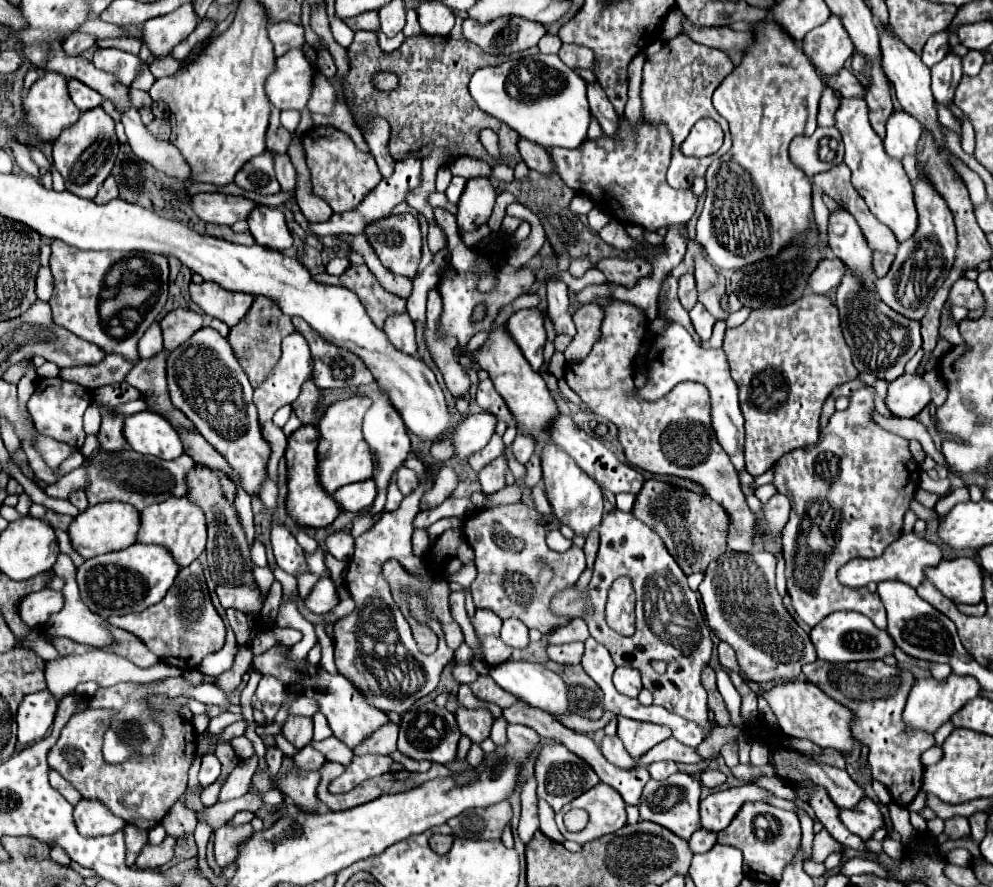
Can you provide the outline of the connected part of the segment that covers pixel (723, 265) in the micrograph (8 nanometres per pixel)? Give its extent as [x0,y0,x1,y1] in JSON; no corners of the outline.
[696,21,822,271]

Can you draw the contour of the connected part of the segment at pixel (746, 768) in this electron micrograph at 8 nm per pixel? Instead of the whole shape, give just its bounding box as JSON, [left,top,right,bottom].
[732,765,774,781]

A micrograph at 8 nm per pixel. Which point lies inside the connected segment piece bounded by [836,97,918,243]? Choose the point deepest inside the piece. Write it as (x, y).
(881, 180)

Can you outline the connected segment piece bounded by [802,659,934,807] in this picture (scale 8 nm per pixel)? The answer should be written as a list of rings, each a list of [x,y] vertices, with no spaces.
[[[818,659],[804,665],[802,673],[830,699],[846,705],[850,711],[856,713],[852,733],[860,743],[870,749],[868,763],[872,777],[886,785],[894,803],[898,803],[900,807],[908,807],[922,787],[924,765],[920,763],[920,757],[926,749],[934,747],[934,735],[926,731],[916,731],[908,727],[902,719],[908,693],[916,681],[912,671],[896,665],[886,665],[880,659],[858,663],[826,663]]]

